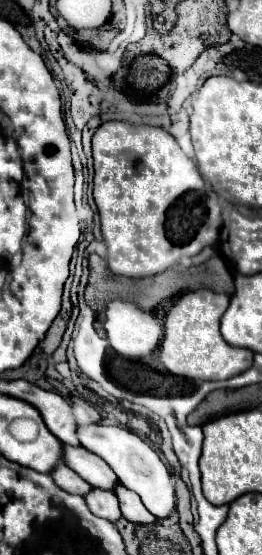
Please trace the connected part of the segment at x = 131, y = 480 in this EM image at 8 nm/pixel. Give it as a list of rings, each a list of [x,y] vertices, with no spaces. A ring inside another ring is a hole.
[[[80,425],[78,427],[78,439],[80,439],[82,447],[86,447],[88,451],[102,457],[116,471],[116,475],[118,475],[118,479],[124,487],[128,487],[128,489],[132,489],[134,493],[140,495],[142,503],[146,505],[146,509],[154,517],[166,519],[174,513],[176,493],[174,493],[172,475],[166,469],[166,465],[162,463],[160,455],[146,441],[142,441],[136,433],[132,433],[130,429],[124,429],[124,427]]]

